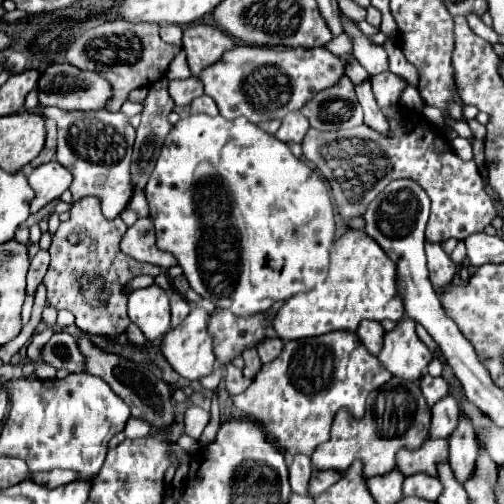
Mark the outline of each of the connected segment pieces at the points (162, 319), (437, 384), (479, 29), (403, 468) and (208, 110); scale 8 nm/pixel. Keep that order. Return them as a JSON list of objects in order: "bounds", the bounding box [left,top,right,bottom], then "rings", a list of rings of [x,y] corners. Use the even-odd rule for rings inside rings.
[{"bounds":[128,284,170,340],"rings":[[[156,284],[134,290],[130,294],[128,310],[130,310],[130,320],[142,330],[142,334],[148,340],[162,338],[162,334],[170,328],[168,294]]]},{"bounds":[420,376,448,408],"rings":[[[424,376],[422,382],[420,382],[420,388],[422,388],[422,394],[426,398],[426,404],[432,408],[438,400],[442,400],[444,396],[448,396],[448,384],[446,380],[440,376],[440,378],[432,378],[432,376]]]},{"bounds":[466,14,498,44],"rings":[[[470,14],[470,16],[466,16],[466,20],[468,20],[468,24],[470,24],[470,28],[480,36],[480,38],[484,38],[484,40],[488,40],[490,44],[496,44],[498,42],[498,34],[494,32],[494,28],[490,28],[490,26],[486,26],[484,22],[482,22],[482,18],[480,16],[474,16],[474,14]]]},{"bounds":[396,438,448,476],"rings":[[[430,438],[418,450],[402,448],[396,456],[396,470],[400,470],[404,476],[412,476],[418,472],[436,476],[438,462],[446,458],[448,458],[448,442]]]},{"bounds":[190,96,218,116],"rings":[[[200,96],[198,100],[194,100],[190,104],[190,112],[192,114],[208,114],[208,116],[218,116],[218,106],[210,96]]]}]

